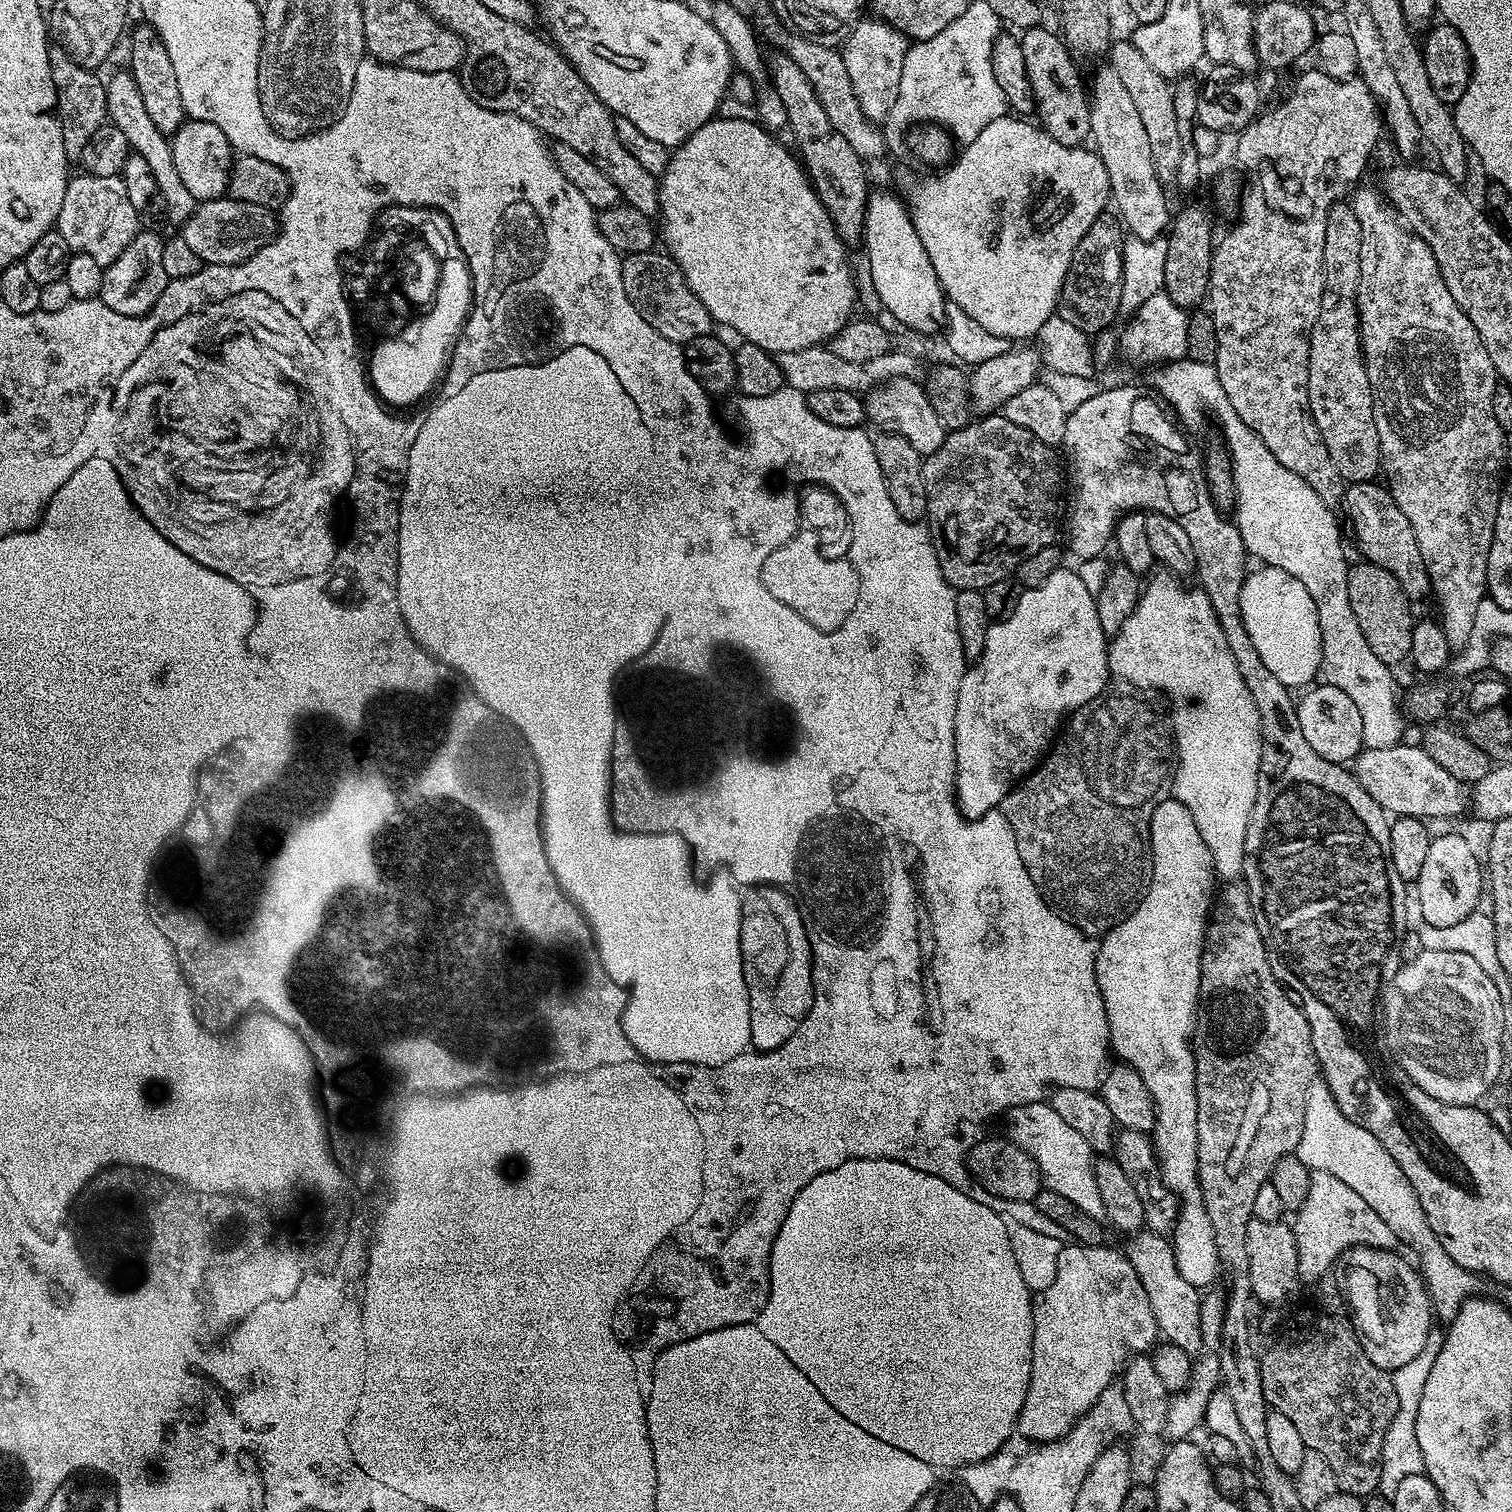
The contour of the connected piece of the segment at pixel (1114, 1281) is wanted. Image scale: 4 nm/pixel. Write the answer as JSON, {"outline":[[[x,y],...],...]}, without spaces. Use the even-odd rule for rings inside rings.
{"outline":[[[1075,1242],[1068,1245],[1069,1248],[1061,1247],[1054,1257],[1057,1270],[1055,1284],[1049,1290],[1041,1291],[1032,1305],[1036,1338],[1035,1371],[1021,1428],[1037,1443],[1042,1439],[1056,1439],[1076,1414],[1091,1404],[1096,1393],[1102,1394],[1102,1390],[1117,1379],[1131,1357],[1151,1353],[1158,1343],[1154,1310],[1150,1310],[1146,1290],[1142,1290],[1142,1282],[1138,1282],[1138,1274],[1134,1274],[1134,1266],[1130,1266],[1123,1251],[1116,1249],[1115,1252],[1109,1246],[1095,1248]]]}

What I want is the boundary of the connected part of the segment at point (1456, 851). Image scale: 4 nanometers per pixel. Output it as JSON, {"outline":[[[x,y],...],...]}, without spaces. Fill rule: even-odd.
{"outline":[[[1448,832],[1445,836],[1433,835],[1422,874],[1414,882],[1414,896],[1420,899],[1423,923],[1442,928],[1462,921],[1477,911],[1480,891],[1483,893],[1485,888],[1486,876],[1482,871],[1482,860],[1479,855],[1476,857],[1471,842],[1456,832]]]}

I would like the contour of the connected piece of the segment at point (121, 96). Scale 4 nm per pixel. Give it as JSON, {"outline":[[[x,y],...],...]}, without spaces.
{"outline":[[[131,71],[116,72],[112,77],[107,77],[104,89],[106,90],[106,106],[108,107],[108,120],[111,124],[122,130],[126,136],[126,142],[132,152],[142,154],[143,160],[150,166],[150,171],[154,173],[154,182],[159,199],[164,199],[164,204],[172,208],[168,212],[170,219],[176,226],[183,225],[184,221],[192,215],[194,201],[190,190],[186,190],[182,178],[178,174],[178,169],[174,166],[174,154],[169,137],[163,136],[154,126],[154,121],[150,119],[150,114],[146,114],[146,106],[142,102],[142,94],[138,94],[138,86],[134,82]]]}

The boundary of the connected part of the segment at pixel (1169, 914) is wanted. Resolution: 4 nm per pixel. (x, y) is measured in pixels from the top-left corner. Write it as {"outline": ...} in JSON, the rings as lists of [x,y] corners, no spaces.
{"outline":[[[1175,798],[1163,800],[1158,802],[1158,806],[1154,806],[1154,814],[1150,814],[1150,846],[1152,847],[1152,871],[1148,887],[1132,911],[1119,924],[1115,924],[1110,931],[1105,932],[1099,941],[1096,950],[1096,981],[1098,982],[1098,990],[1102,990],[1102,1002],[1106,1006],[1108,1042],[1111,1051],[1115,1055],[1117,1052],[1120,1055],[1117,1057],[1128,1067],[1135,1070],[1142,1078],[1142,1082],[1146,1082],[1146,1090],[1150,1090],[1150,1098],[1156,1107],[1156,1125],[1152,1127],[1150,1139],[1152,1147],[1156,1149],[1156,1163],[1160,1169],[1160,1176],[1164,1179],[1165,1186],[1176,1195],[1178,1201],[1176,1224],[1170,1233],[1174,1258],[1178,1264],[1178,1274],[1182,1274],[1182,1278],[1186,1278],[1186,1282],[1190,1282],[1190,1286],[1194,1286],[1197,1290],[1204,1290],[1212,1286],[1207,1286],[1207,1284],[1214,1283],[1216,1275],[1221,1275],[1222,1265],[1218,1258],[1218,1246],[1214,1242],[1214,1226],[1210,1226],[1210,1214],[1206,1214],[1200,1180],[1196,1176],[1196,1163],[1198,1162],[1198,1098],[1196,1097],[1196,1056],[1192,1052],[1191,1042],[1192,1033],[1196,1031],[1196,1014],[1200,1007],[1200,963],[1202,962],[1202,950],[1204,949],[1204,931],[1208,928],[1208,914],[1212,911],[1214,903],[1214,887],[1212,888],[1214,869],[1210,858],[1210,850],[1207,848],[1206,842],[1202,842],[1202,833],[1199,832],[1198,825],[1194,823],[1190,810],[1186,810],[1186,806],[1182,806],[1182,802],[1178,802]]]}

